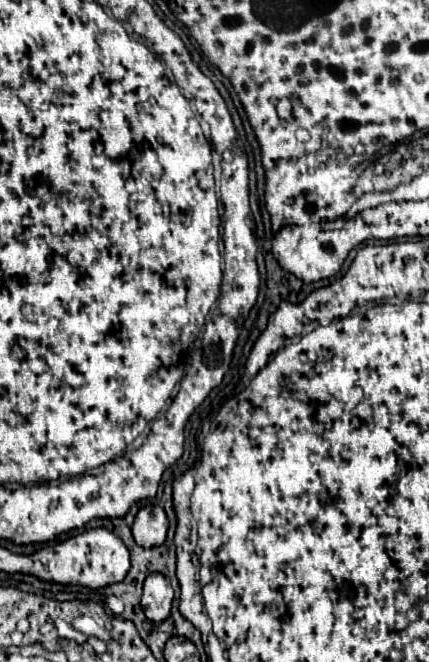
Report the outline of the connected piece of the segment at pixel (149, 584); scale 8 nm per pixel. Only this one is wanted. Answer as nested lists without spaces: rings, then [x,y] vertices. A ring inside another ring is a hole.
[[[150,574],[144,580],[144,594],[142,594],[142,610],[146,618],[152,622],[162,622],[170,616],[174,590],[164,574]]]

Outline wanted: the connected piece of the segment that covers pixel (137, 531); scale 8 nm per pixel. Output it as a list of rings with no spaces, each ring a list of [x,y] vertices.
[[[142,506],[132,524],[132,536],[138,546],[154,548],[164,544],[168,532],[168,518],[160,506]]]

